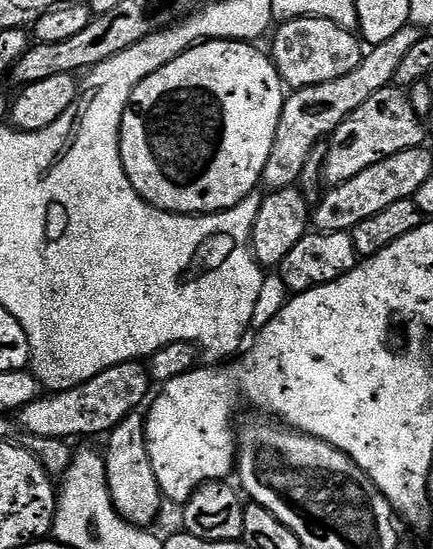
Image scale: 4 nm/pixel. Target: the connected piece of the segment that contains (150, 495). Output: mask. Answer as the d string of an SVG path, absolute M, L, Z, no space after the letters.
M128 416L111 429L114 430L110 433L110 442L104 448L110 498L116 511L126 522L137 525L139 529L150 529L153 521L162 513L164 498L162 488L156 483L156 471L152 471L152 459L148 459L145 416Z

